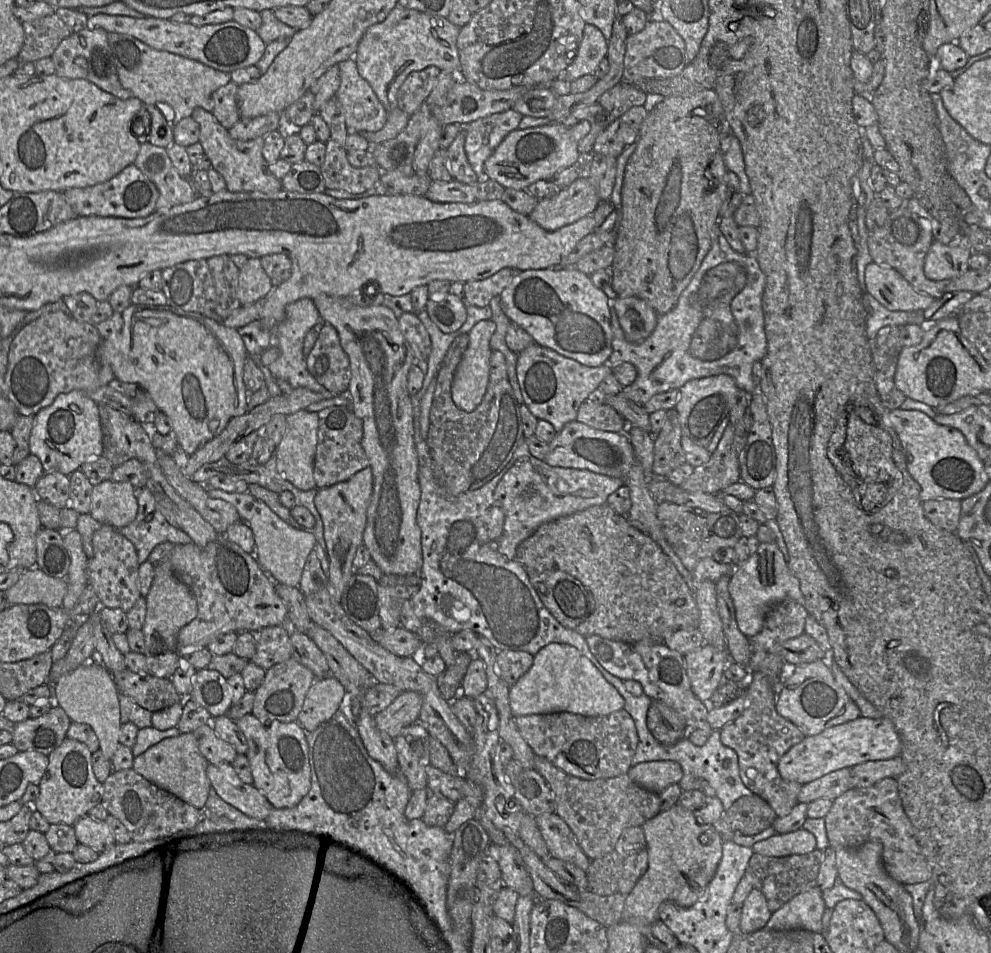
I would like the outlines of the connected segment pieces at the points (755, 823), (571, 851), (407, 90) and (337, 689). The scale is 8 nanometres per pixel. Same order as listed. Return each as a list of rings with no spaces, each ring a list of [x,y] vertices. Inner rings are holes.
[[[756,794],[738,798],[722,816],[733,834],[755,835],[772,826],[778,816],[763,798]]]
[[[544,813],[536,816],[535,821],[552,857],[587,871],[591,859],[583,852],[575,835],[558,814]]]
[[[428,66],[411,72],[398,90],[398,107],[408,115],[415,113],[437,83],[440,71],[436,66]]]
[[[332,674],[317,679],[309,688],[297,722],[308,733],[343,708],[347,699],[344,686]]]

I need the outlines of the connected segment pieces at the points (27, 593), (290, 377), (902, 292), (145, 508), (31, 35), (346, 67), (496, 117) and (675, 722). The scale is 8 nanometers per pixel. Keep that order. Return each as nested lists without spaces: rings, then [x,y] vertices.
[[[34,567],[26,569],[5,595],[11,605],[43,604],[49,608],[60,608],[67,589],[66,577],[53,578]]]
[[[301,298],[287,305],[285,312],[285,319],[270,330],[271,346],[278,347],[279,356],[267,368],[275,379],[287,381],[292,388],[304,387],[317,393],[326,392],[327,389],[309,373],[303,354],[304,338],[307,332],[317,323],[323,322],[313,300]]]
[[[871,262],[865,269],[866,290],[890,311],[924,311],[935,301],[914,290],[895,269]]]
[[[148,487],[136,488],[135,495],[138,502],[135,520],[116,529],[135,546],[139,564],[144,563],[154,547],[163,542],[174,545],[192,543],[188,534],[167,522]]]
[[[54,13],[22,22],[24,43],[17,55],[18,63],[36,62],[51,57],[60,42],[72,34],[71,29]]]
[[[354,59],[337,65],[341,82],[336,98],[343,109],[348,134],[381,130],[387,122],[388,112],[359,74]]]
[[[510,108],[463,126],[466,131],[464,149],[478,179],[489,179],[485,177],[485,161],[510,132],[518,129],[523,116]]]
[[[652,700],[646,721],[654,738],[664,746],[674,745],[688,733],[684,718],[661,701]]]

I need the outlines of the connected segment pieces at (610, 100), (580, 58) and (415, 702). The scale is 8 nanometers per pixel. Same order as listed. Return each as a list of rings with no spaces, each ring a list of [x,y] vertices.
[[[618,83],[606,91],[598,102],[609,114],[611,120],[620,117],[634,106],[643,106],[647,94],[628,83]]]
[[[585,24],[583,39],[574,61],[565,69],[570,82],[585,76],[594,75],[599,63],[608,52],[608,40],[603,33],[591,24]]]
[[[402,692],[386,709],[374,715],[376,726],[395,740],[404,728],[418,722],[421,707],[420,694]]]

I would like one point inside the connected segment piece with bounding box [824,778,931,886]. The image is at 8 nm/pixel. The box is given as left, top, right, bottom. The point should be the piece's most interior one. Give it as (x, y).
(860, 815)

